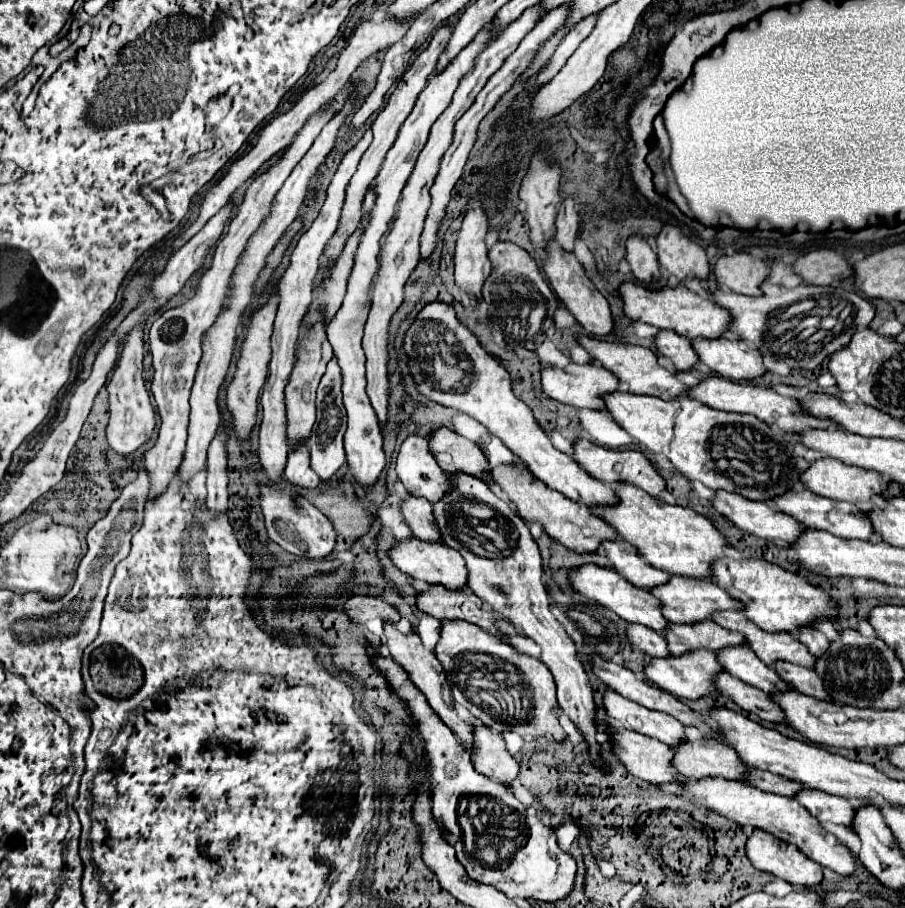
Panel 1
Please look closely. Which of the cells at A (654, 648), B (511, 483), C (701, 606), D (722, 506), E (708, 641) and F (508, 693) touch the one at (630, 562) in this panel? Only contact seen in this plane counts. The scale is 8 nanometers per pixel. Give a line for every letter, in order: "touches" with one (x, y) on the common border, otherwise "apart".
A: apart
B: touches (607, 540)
C: touches (662, 584)
D: apart
E: apart
F: apart

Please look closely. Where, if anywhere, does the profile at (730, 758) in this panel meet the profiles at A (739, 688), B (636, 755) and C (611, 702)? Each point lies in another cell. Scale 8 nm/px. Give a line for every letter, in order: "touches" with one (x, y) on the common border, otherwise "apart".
A: apart
B: touches (676, 767)
C: touches (681, 744)

